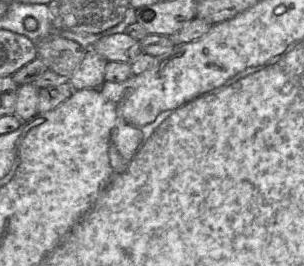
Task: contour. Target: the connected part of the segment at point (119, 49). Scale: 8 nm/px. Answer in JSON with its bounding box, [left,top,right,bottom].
[91,33,142,64]

